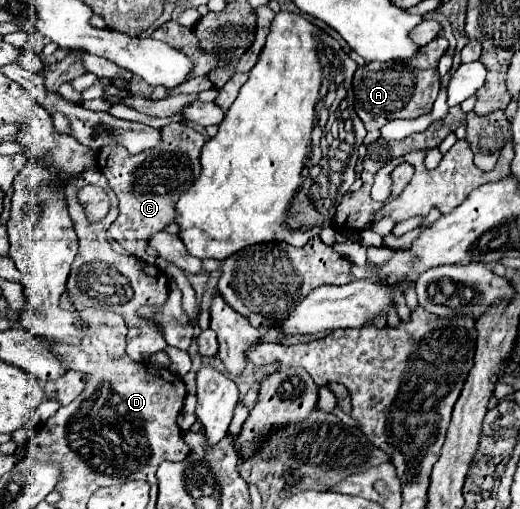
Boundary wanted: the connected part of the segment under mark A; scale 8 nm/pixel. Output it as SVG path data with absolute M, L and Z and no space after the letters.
M435 38L433 42L425 44L415 58L401 60L401 62L369 62L367 66L359 68L353 78L353 92L355 92L355 112L363 120L367 128L365 144L379 138L379 128L385 120L395 118L419 118L433 108L437 98L435 94L435 72L439 58L447 50L445 38Z

